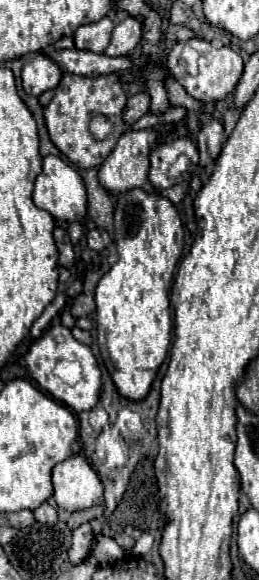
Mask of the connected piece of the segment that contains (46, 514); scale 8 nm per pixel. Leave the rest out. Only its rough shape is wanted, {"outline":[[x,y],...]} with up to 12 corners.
{"outline":[[43,502],[33,510],[35,520],[41,524],[53,524],[57,510]]}

